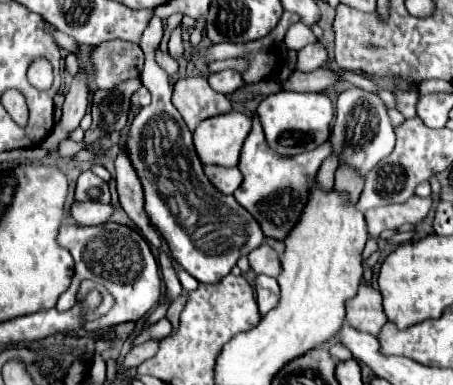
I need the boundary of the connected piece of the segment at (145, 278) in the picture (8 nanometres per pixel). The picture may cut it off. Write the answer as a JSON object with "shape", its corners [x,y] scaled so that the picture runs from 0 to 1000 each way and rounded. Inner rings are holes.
{"shape":[[[232,579],[214,590],[174,590],[174,584],[139,584],[130,595],[126,626],[135,642],[152,647],[152,657],[166,673],[166,714],[152,740],[152,751],[130,771],[126,803],[148,808],[166,792],[166,766],[174,751],[174,735],[183,725],[205,725],[219,730],[241,751],[241,761],[254,771],[254,797],[219,823],[214,834],[183,839],[183,855],[194,862],[212,862],[219,855],[241,855],[267,839],[302,834],[320,823],[338,792],[351,787],[355,777],[355,719],[351,719],[351,694],[342,683],[342,668],[325,636],[325,626],[302,605],[298,595],[285,595],[280,584],[263,579]]]}

